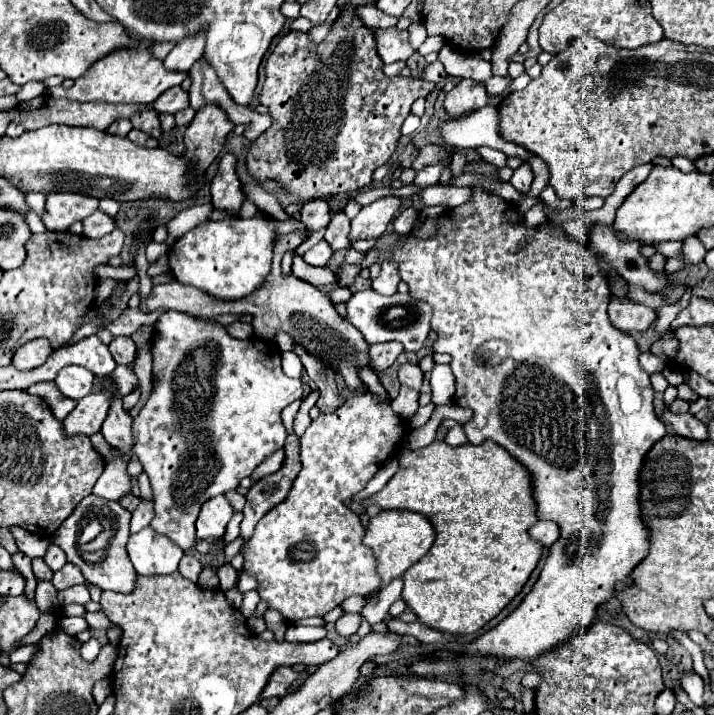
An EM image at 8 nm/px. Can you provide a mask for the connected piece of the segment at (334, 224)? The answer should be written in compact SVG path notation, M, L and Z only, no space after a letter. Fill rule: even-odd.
M337 210L327 226L327 232L325 232L325 240L329 242L329 246L337 252L337 250L343 250L349 246L349 218L345 216L343 210Z

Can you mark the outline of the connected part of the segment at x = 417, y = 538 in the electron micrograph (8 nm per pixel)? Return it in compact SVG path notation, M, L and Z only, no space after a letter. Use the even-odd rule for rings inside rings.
M383 510L375 518L369 520L369 528L365 532L363 544L369 546L377 560L377 574L381 578L381 588L385 588L391 580L403 576L407 568L419 562L431 548L435 540L435 530L427 518L417 512L405 510Z

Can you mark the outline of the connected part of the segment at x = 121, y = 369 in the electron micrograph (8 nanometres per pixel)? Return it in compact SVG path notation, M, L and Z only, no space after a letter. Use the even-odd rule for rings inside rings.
M117 366L117 370L111 376L113 376L113 380L117 380L119 396L125 396L127 392L131 392L139 384L137 382L137 376L133 372L129 372L127 366Z

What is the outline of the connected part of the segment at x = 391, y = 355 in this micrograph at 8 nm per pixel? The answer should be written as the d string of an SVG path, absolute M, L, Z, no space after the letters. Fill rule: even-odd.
M397 342L373 344L373 346L369 348L371 360L373 360L373 368L375 368L377 372L381 372L381 370L389 368L401 352L403 352L403 348L401 348L401 344L397 344Z

